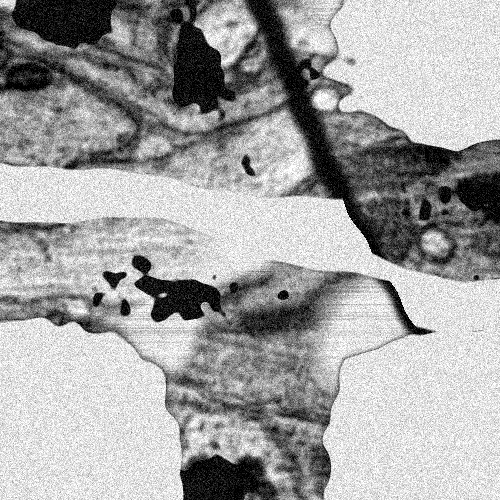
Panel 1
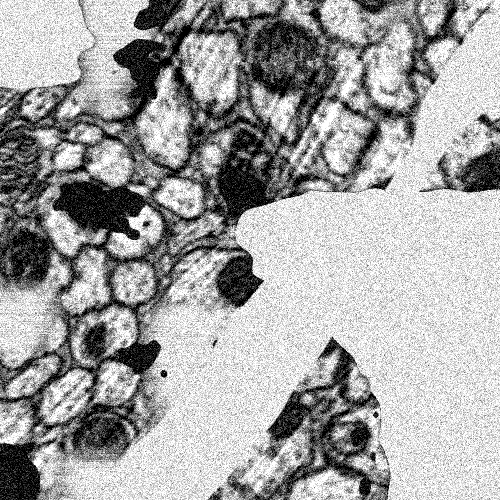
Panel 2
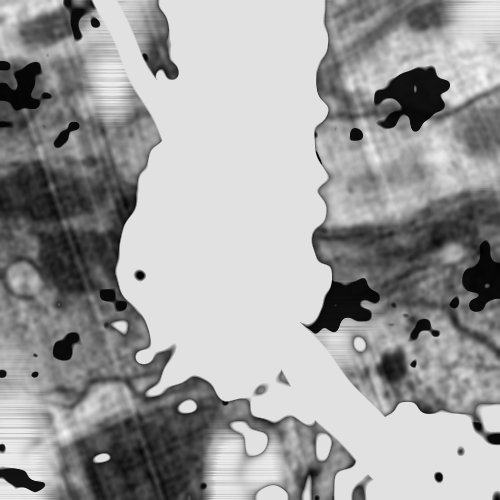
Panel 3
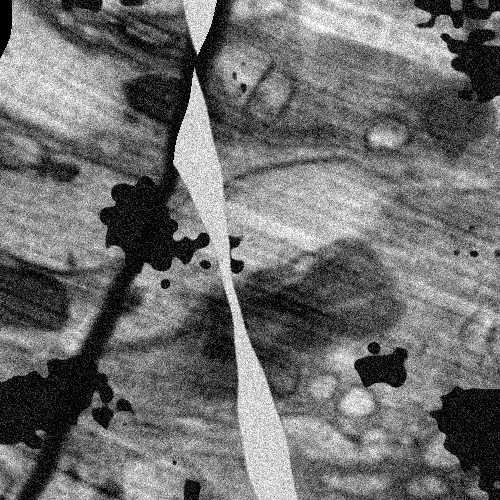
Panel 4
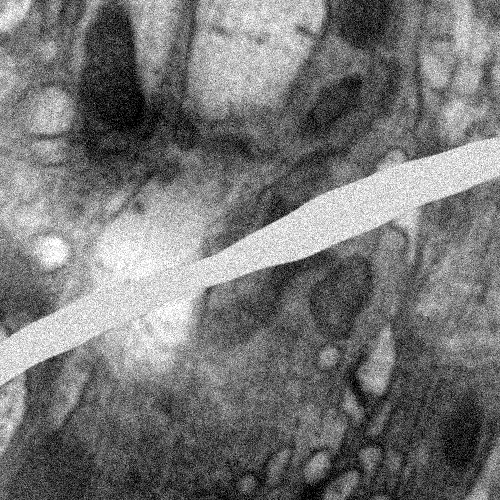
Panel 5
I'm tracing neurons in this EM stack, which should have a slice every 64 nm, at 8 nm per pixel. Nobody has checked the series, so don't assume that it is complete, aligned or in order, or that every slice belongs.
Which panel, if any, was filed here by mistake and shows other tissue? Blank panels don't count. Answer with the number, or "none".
2

